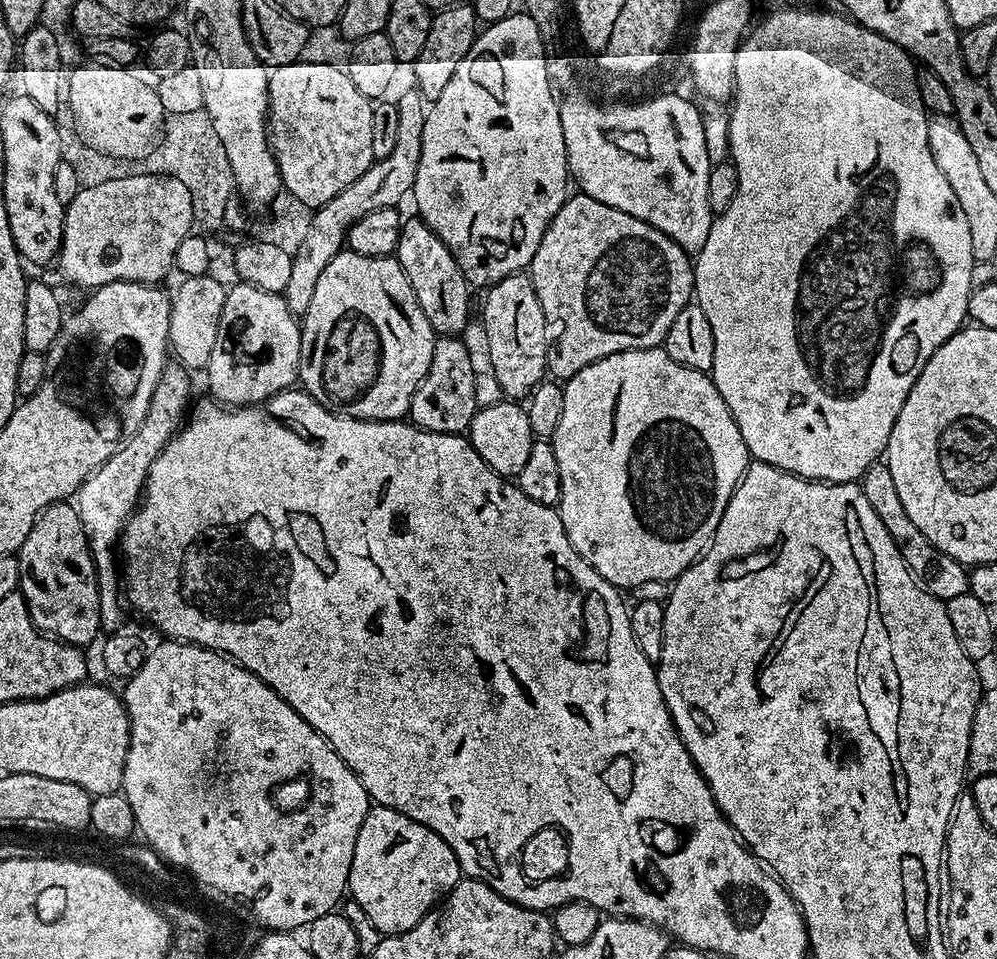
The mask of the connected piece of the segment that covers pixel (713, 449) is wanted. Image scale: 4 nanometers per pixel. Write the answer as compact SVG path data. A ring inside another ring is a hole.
M663 347L631 348L629 352L615 352L578 370L578 374L571 376L564 384L564 397L566 403L558 430L554 430L552 435L550 451L556 459L554 467L558 477L560 521L574 550L578 550L578 554L582 554L582 558L586 558L589 566L598 570L606 582L621 590L656 584L659 580L675 581L677 576L682 575L708 551L708 545L718 530L718 522L722 522L722 514L750 463L748 447L746 442L742 442L742 430L738 430L738 422L734 422L732 411L726 406L722 394L718 394L711 375L674 362L674 358L670 358Z

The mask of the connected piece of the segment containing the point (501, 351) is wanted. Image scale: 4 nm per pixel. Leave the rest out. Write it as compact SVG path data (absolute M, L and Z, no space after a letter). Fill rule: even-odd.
M517 274L502 278L487 289L488 297L484 300L484 336L488 339L488 360L490 370L498 378L504 396L508 398L527 397L532 389L545 379L548 367L548 349L550 333L548 324L544 321L542 306L538 302L538 294L534 294L532 277L528 274Z

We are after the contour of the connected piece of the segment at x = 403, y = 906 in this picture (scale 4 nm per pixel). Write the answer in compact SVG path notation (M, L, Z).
M373 803L362 822L362 830L358 830L358 842L354 842L354 858L348 875L348 892L350 899L358 902L374 922L376 929L384 936L397 936L400 932L410 930L422 922L422 918L443 901L444 897L460 883L462 873L460 863L446 846L446 842L434 830L422 826L422 822L414 822L414 818L406 818L393 808Z

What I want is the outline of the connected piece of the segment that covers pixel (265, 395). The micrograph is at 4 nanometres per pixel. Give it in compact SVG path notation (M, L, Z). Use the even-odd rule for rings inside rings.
M247 282L233 283L218 322L218 338L206 369L211 399L225 406L263 405L265 400L287 392L297 383L300 374L300 333L302 324L279 292L267 292Z

